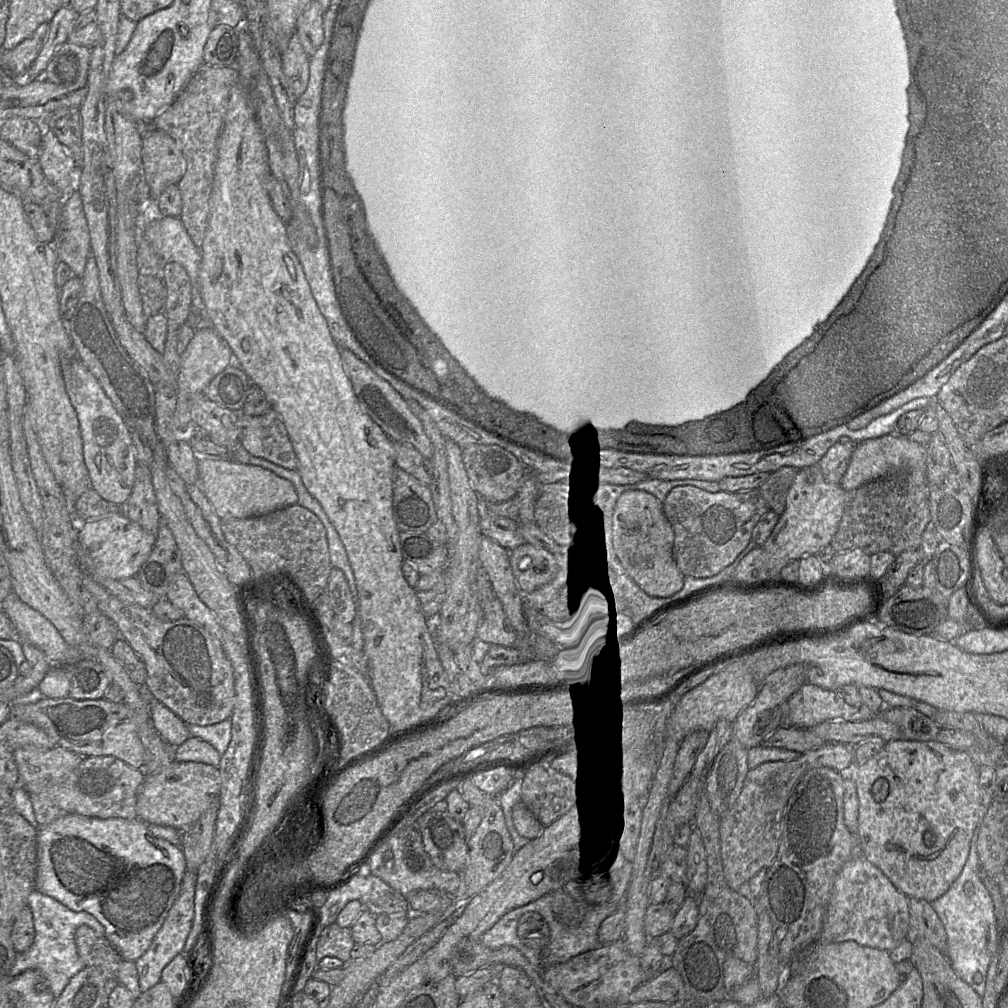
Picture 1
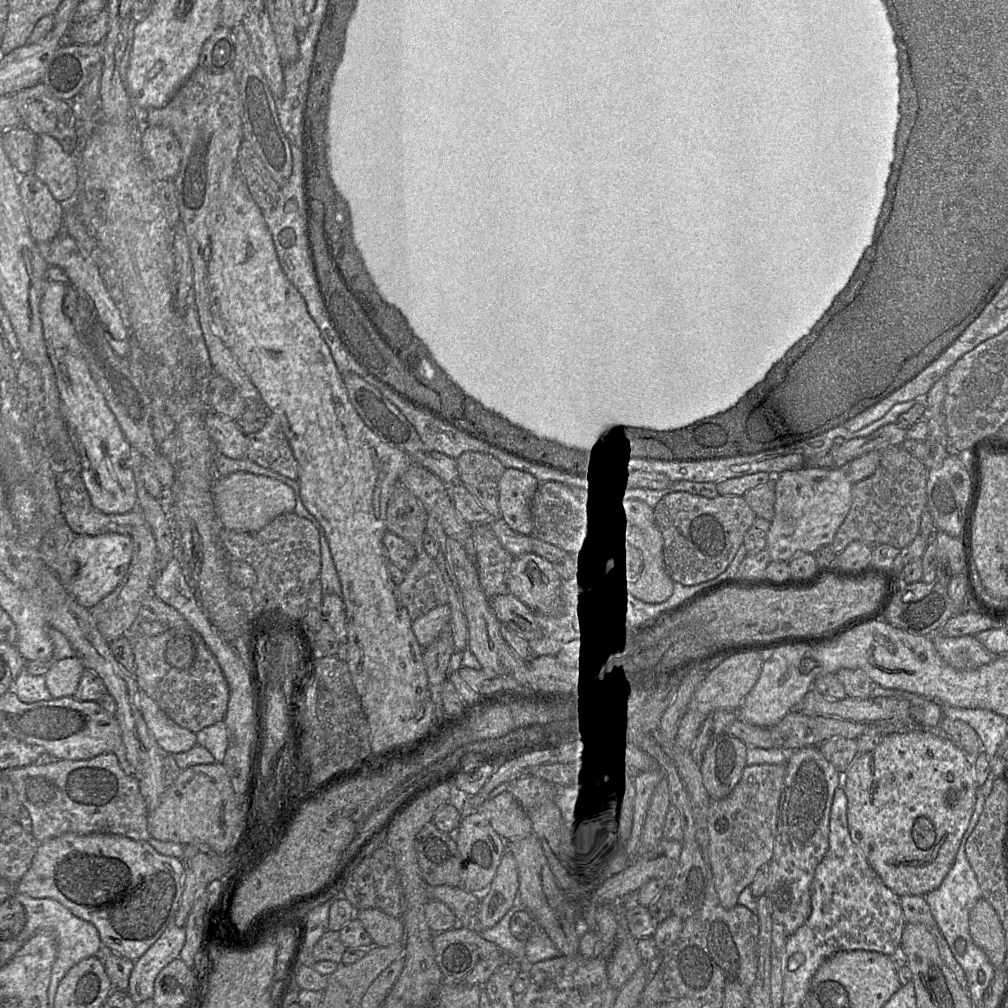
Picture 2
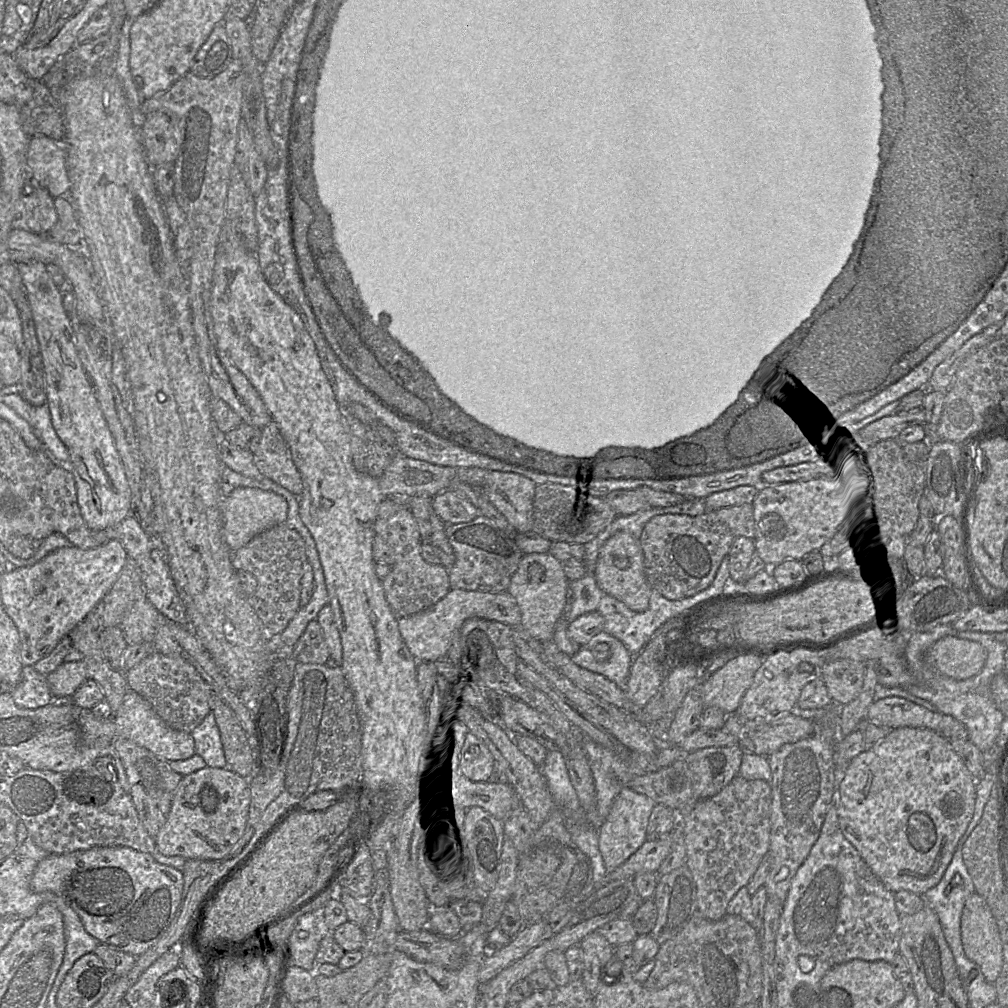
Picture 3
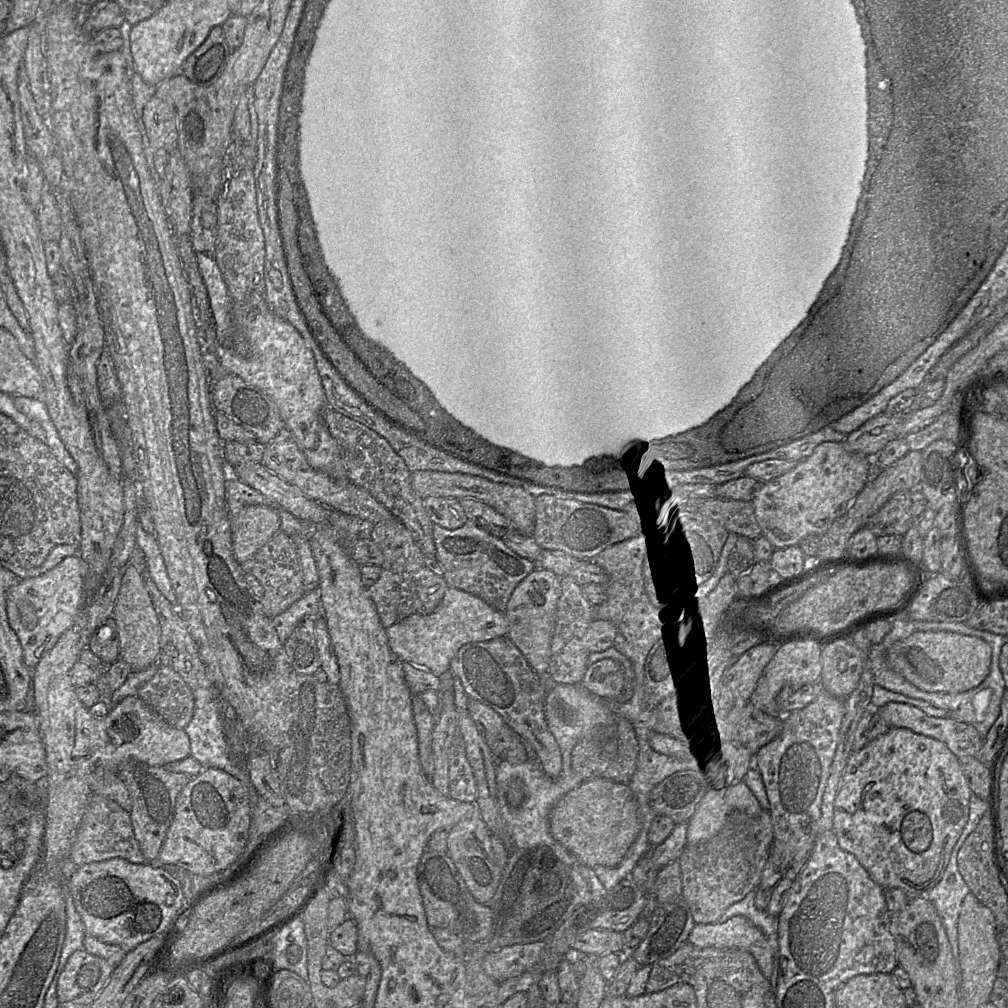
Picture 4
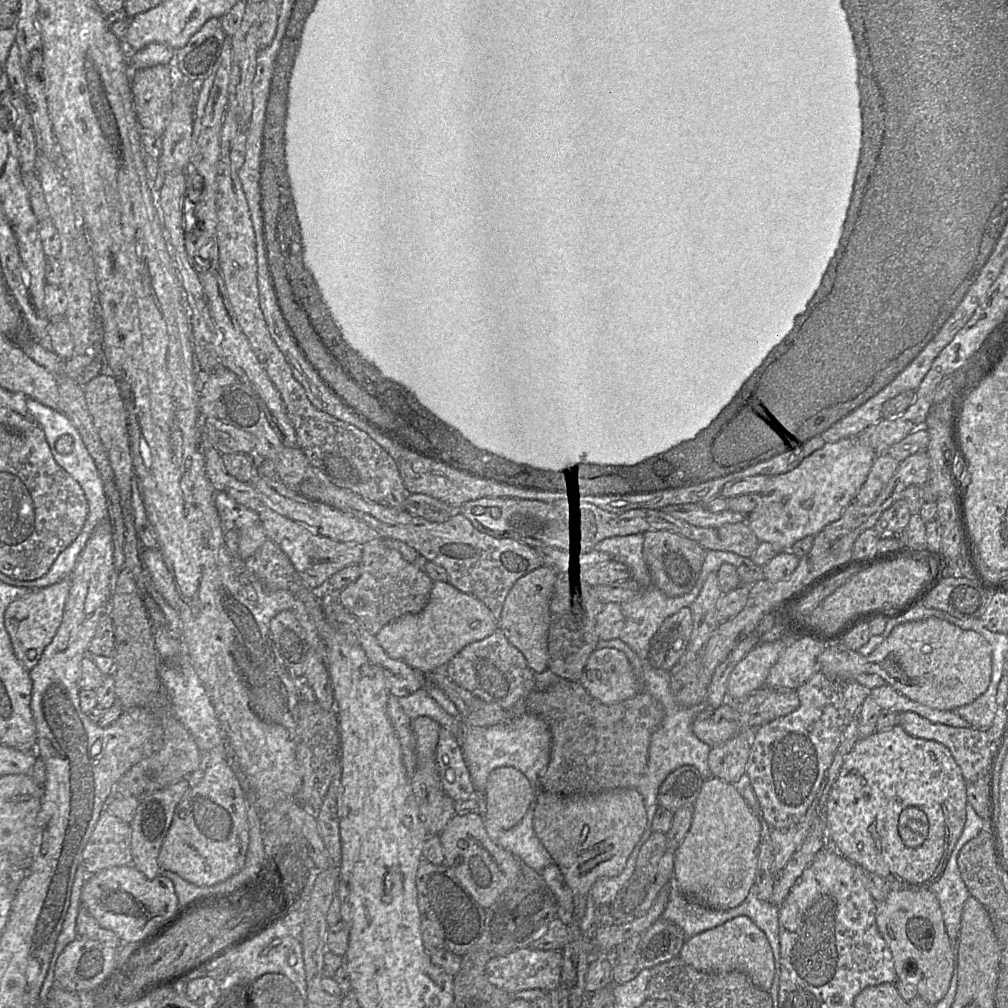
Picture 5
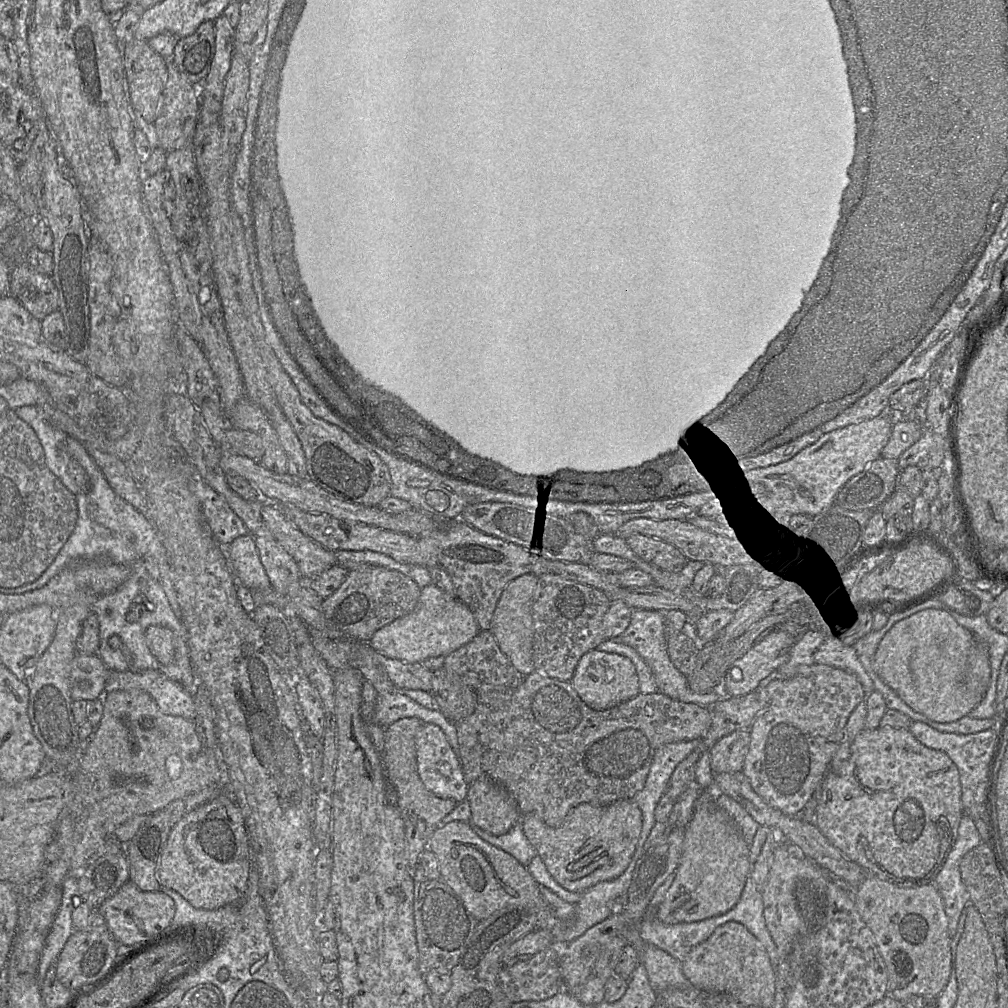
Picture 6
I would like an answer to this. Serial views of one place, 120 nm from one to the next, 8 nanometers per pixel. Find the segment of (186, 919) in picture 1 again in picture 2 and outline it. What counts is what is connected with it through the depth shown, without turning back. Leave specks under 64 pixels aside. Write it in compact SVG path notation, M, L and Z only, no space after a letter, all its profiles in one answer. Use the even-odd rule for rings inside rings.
M171 921L161 936L134 962L127 993L137 1005L152 998L158 973L179 958L185 943L185 929Z

